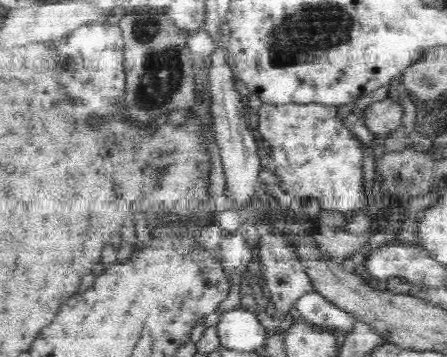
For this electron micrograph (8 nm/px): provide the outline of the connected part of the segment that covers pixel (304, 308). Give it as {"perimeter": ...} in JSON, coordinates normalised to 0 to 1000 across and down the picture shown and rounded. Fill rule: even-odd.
{"perimeter":[[[685,818],[671,829],[655,866],[662,866],[687,902],[745,916],[756,936],[776,938],[787,927],[794,902],[787,882],[743,852],[718,821]]]}

